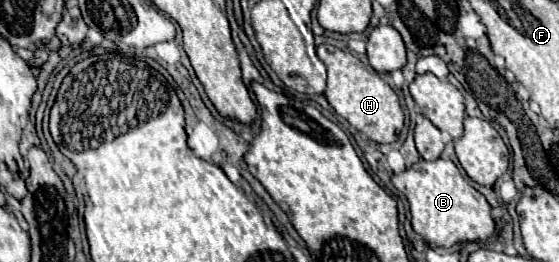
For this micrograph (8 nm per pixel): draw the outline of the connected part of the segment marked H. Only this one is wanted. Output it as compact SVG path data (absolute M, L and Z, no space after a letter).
M318 45L316 53L328 69L328 87L324 95L328 103L334 107L334 111L360 133L364 133L368 139L376 143L394 143L404 127L404 111L392 87L386 81L382 81L376 71L370 71L350 51L342 51L334 45Z

